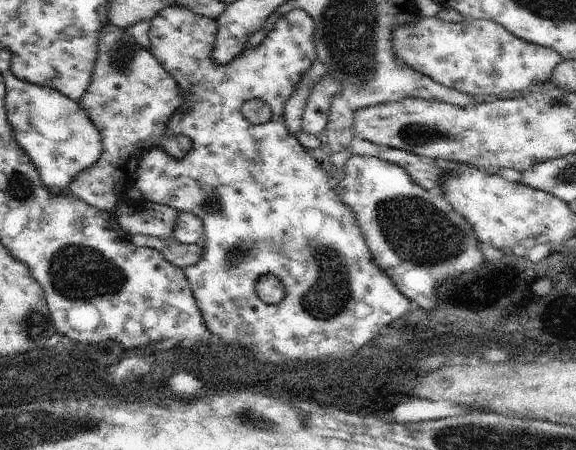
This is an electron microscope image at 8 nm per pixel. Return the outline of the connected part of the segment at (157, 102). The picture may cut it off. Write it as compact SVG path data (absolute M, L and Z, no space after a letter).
M110 23L103 27L99 34L99 45L95 69L90 79L88 90L82 95L78 104L85 110L96 130L101 134L103 151L101 157L88 169L82 170L69 184L69 192L80 200L95 206L98 210L111 212L123 200L125 182L132 183L136 178L134 171L138 162L150 148L159 142L176 110L183 106L183 92L178 83L168 74L156 57L144 50L141 55L130 63L121 65L121 60L115 57L114 48L122 47L127 42L125 28Z

